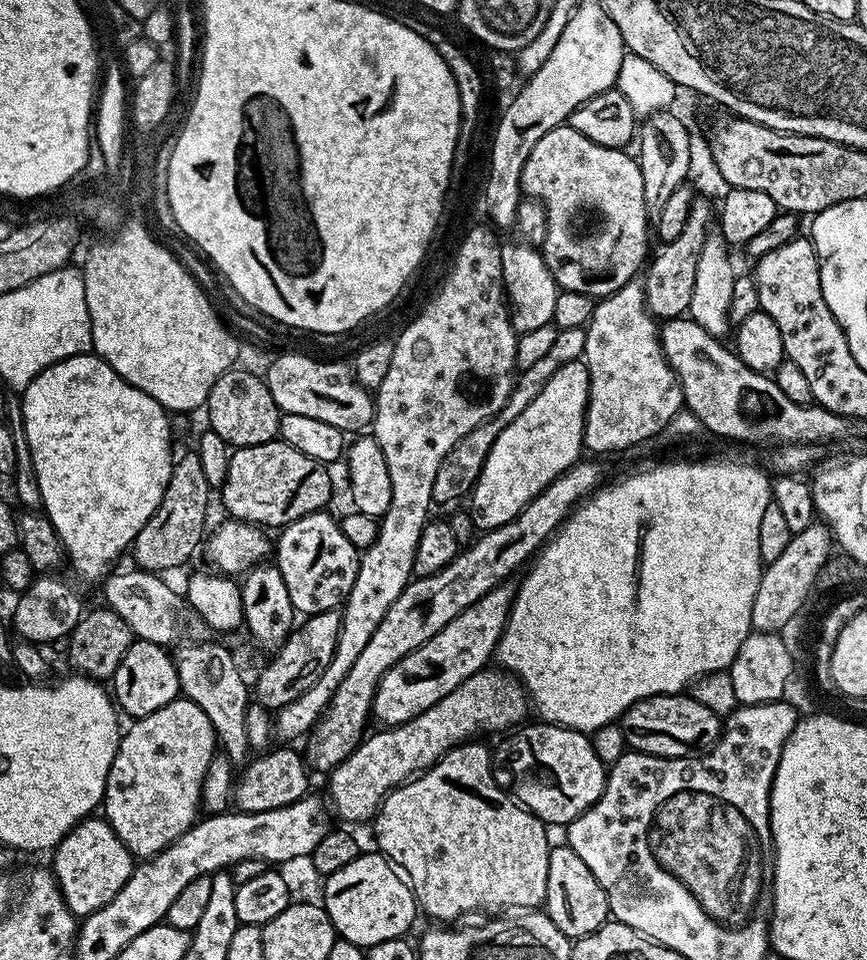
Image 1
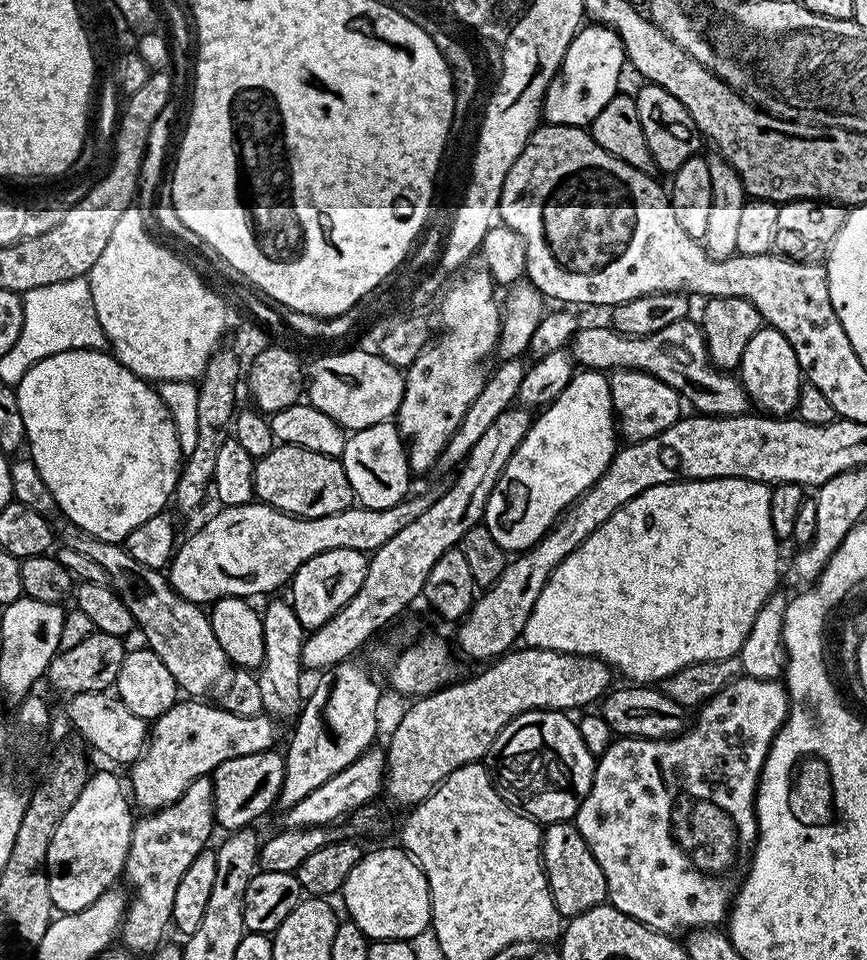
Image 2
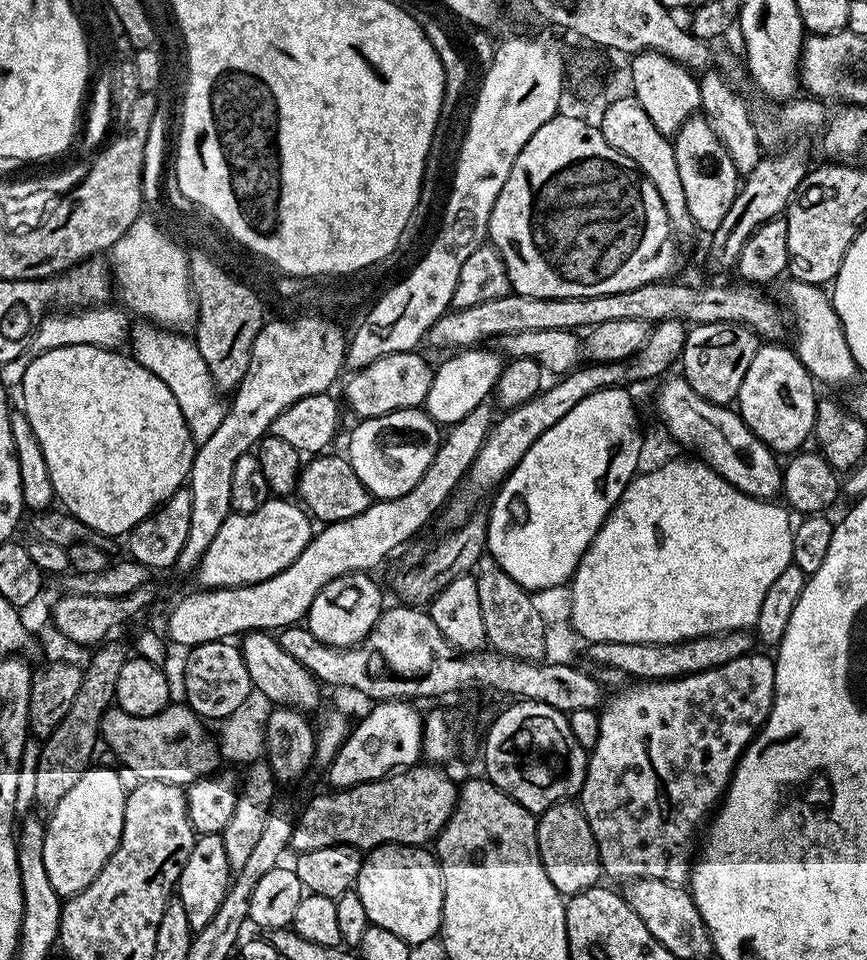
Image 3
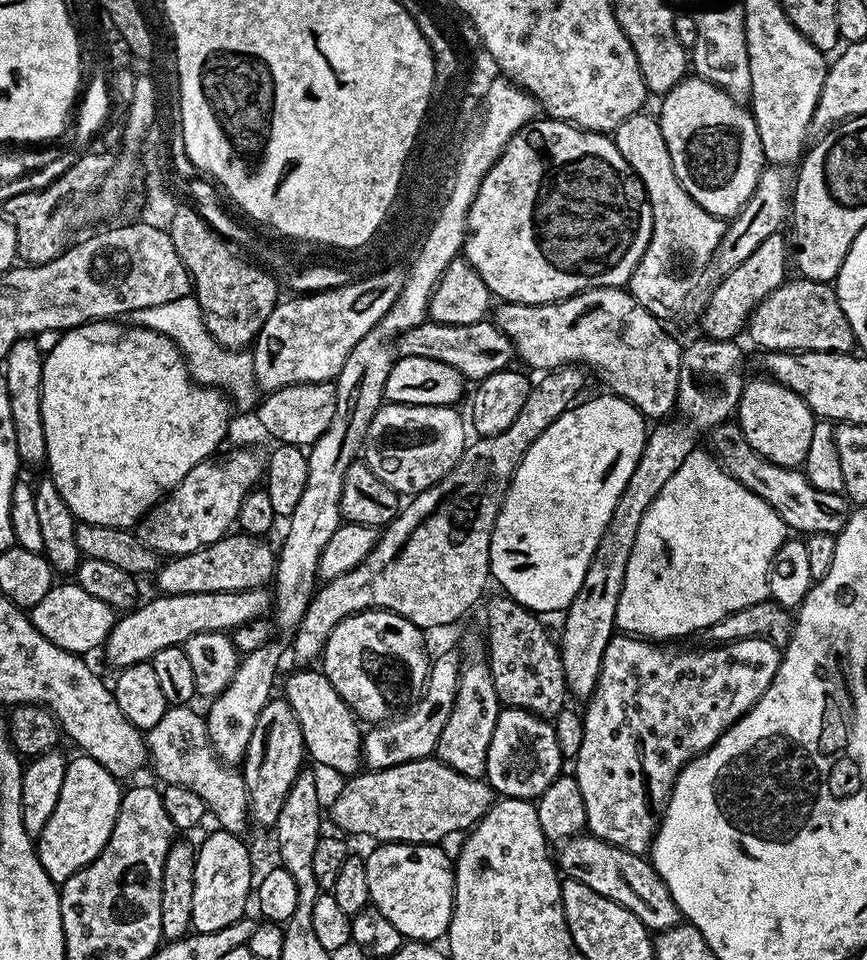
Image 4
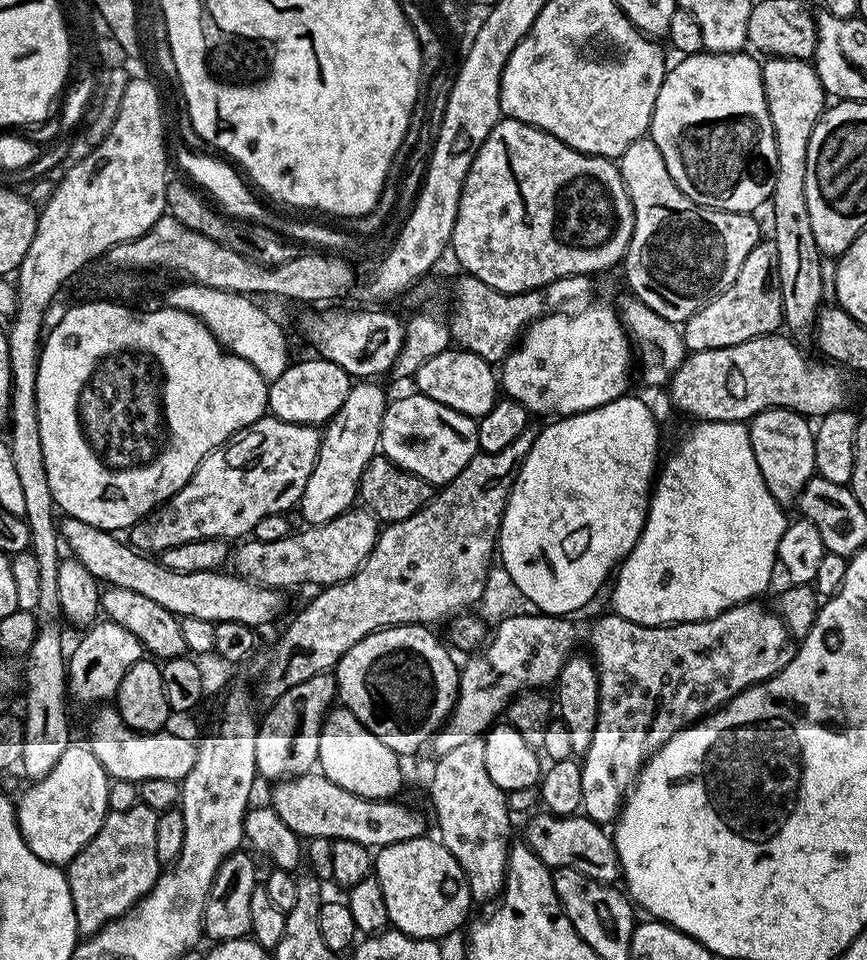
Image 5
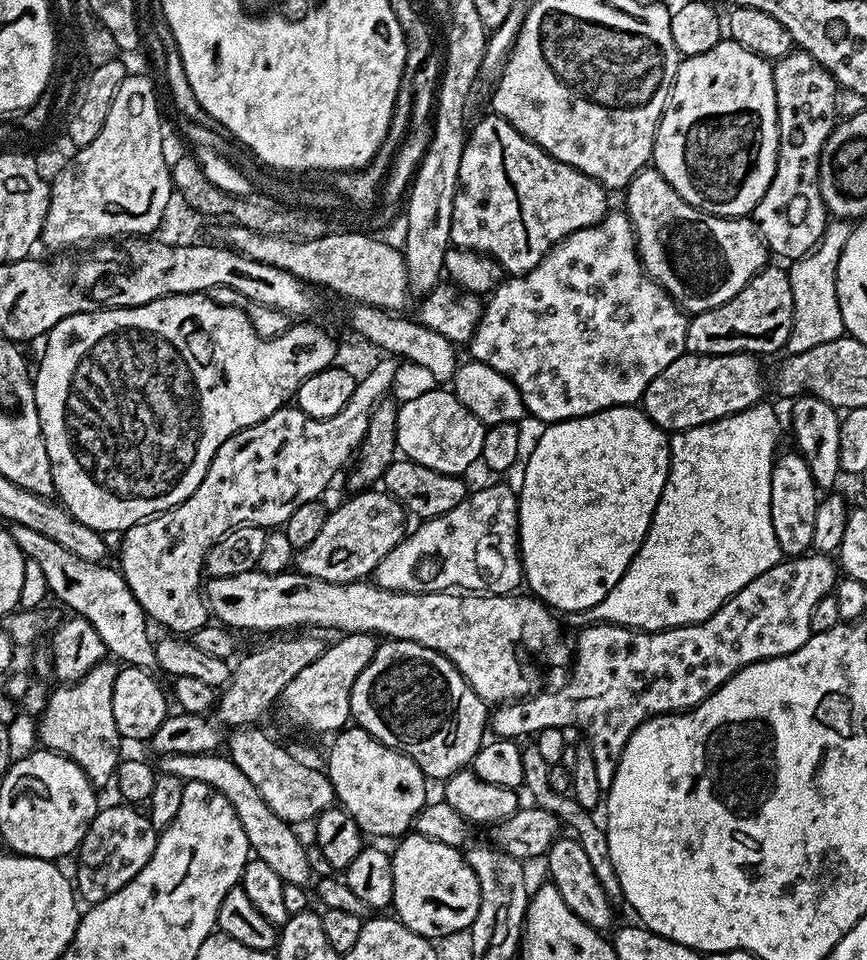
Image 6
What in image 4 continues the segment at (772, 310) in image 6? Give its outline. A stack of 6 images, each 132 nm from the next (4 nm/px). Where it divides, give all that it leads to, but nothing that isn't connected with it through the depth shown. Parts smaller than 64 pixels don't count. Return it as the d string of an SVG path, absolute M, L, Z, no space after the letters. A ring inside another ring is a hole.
M780 232L770 234L770 238L764 239L758 250L754 250L754 254L750 254L750 258L742 262L742 266L723 273L721 280L724 281L709 296L704 317L700 320L701 326L704 327L703 335L707 339L735 341L736 335L745 331L753 310L774 290L778 290L778 286L786 282L788 268L790 272L790 244L782 237Z

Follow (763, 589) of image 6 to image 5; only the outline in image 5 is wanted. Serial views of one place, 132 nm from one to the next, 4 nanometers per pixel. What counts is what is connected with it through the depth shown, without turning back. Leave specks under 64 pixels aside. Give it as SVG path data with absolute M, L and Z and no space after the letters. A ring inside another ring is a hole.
M760 602L735 604L730 610L726 610L709 620L695 620L685 624L665 624L659 628L651 628L645 624L630 622L626 618L615 614L607 615L598 617L593 622L592 629L588 632L588 644L592 647L590 655L596 662L596 673L600 683L600 709L598 710L598 726L594 730L590 750L586 750L586 754L582 757L582 802L580 803L583 815L590 817L595 824L601 826L611 825L619 817L620 809L624 807L624 802L628 799L628 794L632 791L636 777L640 775L640 769L643 768L644 763L662 745L670 742L670 738L674 738L674 734L678 734L678 730L688 728L691 724L699 724L705 716L711 716L713 712L724 707L725 704L729 704L742 690L746 690L755 684L761 684L763 680L769 680L771 676L777 676L791 662L797 650L797 645L786 630L782 618L777 616L775 611L768 609L767 612L760 605ZM532 614L536 616L505 616L495 625L496 633L491 633L490 639L479 649L480 656L473 655L468 665L459 669L460 690L456 693L456 705L452 708L452 715L445 724L432 735L430 749L433 757L450 754L450 750L462 746L462 742L470 742L483 737L488 729L497 723L496 715L503 713L508 705L525 690L544 690L546 686L555 685L560 671L569 656L573 655L576 644L576 628L568 618L550 616L547 614Z

